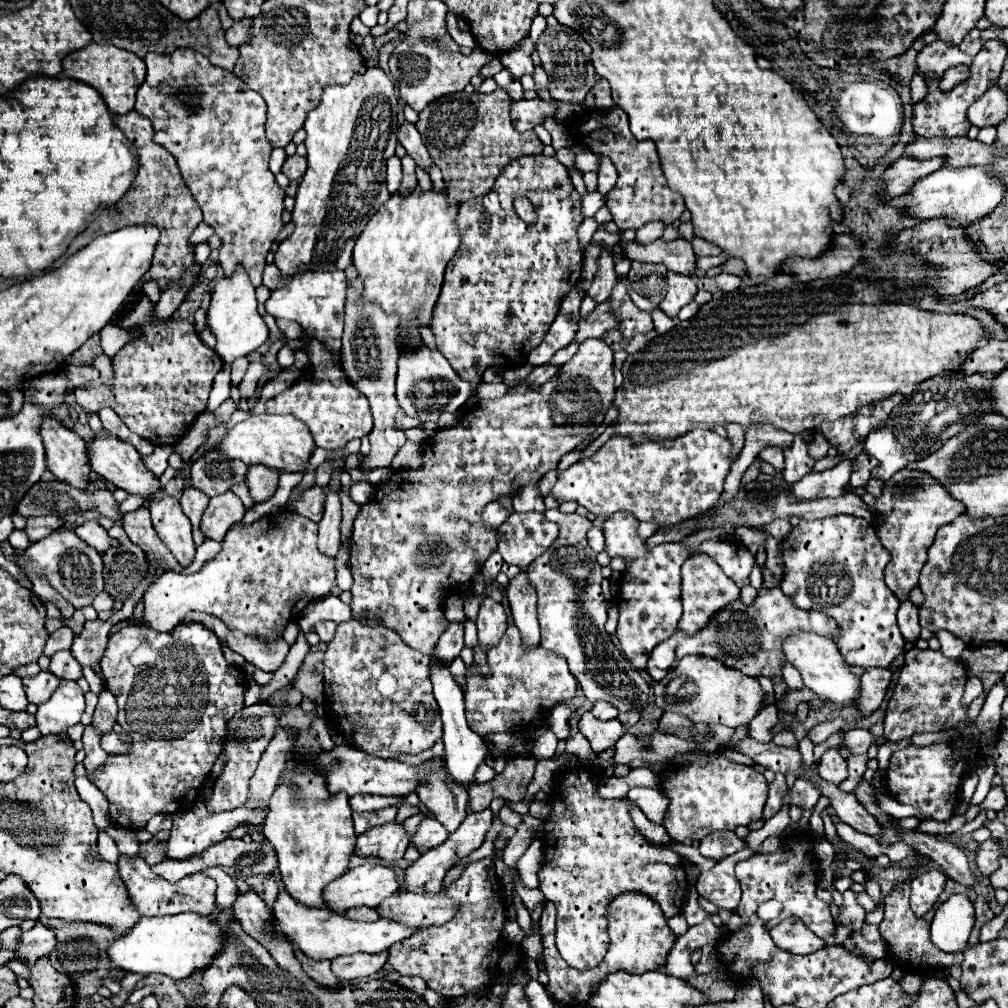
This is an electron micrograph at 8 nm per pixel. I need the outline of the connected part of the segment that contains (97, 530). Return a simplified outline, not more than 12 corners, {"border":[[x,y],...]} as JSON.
{"border":[[89,520],[73,532],[99,554],[111,544],[111,536]]}

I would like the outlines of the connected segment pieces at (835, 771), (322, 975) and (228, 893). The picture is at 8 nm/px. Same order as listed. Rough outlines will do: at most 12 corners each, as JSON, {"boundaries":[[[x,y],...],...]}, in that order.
{"boundaries":[[[839,748],[825,750],[817,764],[819,776],[833,784],[847,778]],[[295,948],[295,956],[319,986],[341,982],[331,974],[327,960],[311,960]],[[203,868],[217,882],[217,906],[237,896],[235,880],[221,868]]]}

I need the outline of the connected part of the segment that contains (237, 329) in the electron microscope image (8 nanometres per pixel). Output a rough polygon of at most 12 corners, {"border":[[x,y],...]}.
{"border":[[245,268],[217,280],[209,326],[225,360],[257,350],[269,330]]}

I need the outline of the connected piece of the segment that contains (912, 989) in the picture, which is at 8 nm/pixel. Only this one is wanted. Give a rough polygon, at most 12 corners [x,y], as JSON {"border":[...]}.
{"border":[[905,974],[899,984],[903,992],[917,994],[923,980]]}

